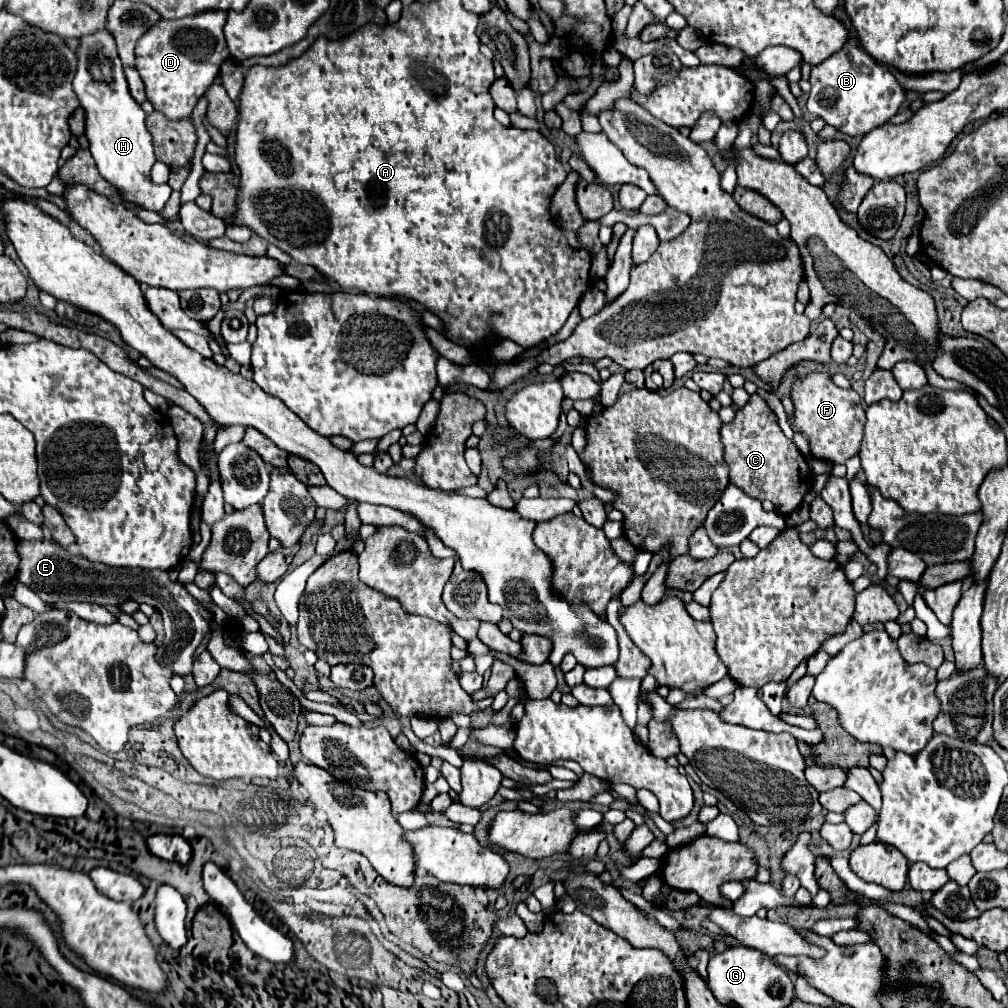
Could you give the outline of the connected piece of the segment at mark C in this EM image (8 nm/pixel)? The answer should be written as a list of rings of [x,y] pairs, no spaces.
[[[752,396],[748,404],[736,412],[734,422],[722,426],[722,440],[732,484],[744,488],[748,496],[770,500],[782,516],[788,516],[802,504],[814,484],[814,474],[798,448],[782,434],[776,414],[760,396]]]

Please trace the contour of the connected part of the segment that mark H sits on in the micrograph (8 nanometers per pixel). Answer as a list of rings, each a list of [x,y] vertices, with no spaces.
[[[96,32],[92,36],[82,36],[80,40],[82,46],[76,50],[80,66],[74,78],[74,92],[86,110],[86,136],[90,140],[90,152],[96,160],[98,172],[118,190],[122,202],[160,214],[172,188],[168,184],[158,186],[150,178],[150,170],[156,164],[152,136],[144,126],[144,110],[128,92],[128,82],[124,80],[114,38],[110,32]]]

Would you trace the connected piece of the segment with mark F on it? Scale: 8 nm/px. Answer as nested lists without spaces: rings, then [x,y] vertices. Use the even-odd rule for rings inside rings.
[[[810,372],[808,376],[798,378],[792,384],[790,394],[794,404],[794,416],[790,420],[790,426],[794,432],[806,436],[810,444],[810,454],[814,458],[830,464],[844,464],[848,458],[858,454],[866,414],[860,396],[852,388],[844,390],[836,386],[828,372]]]

